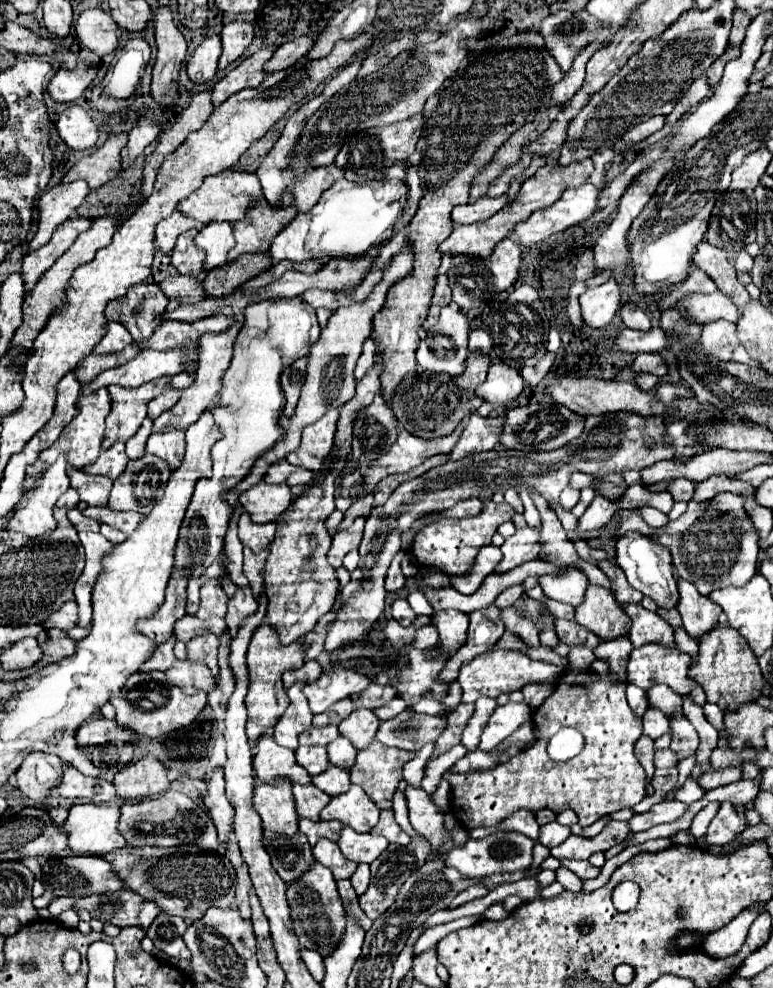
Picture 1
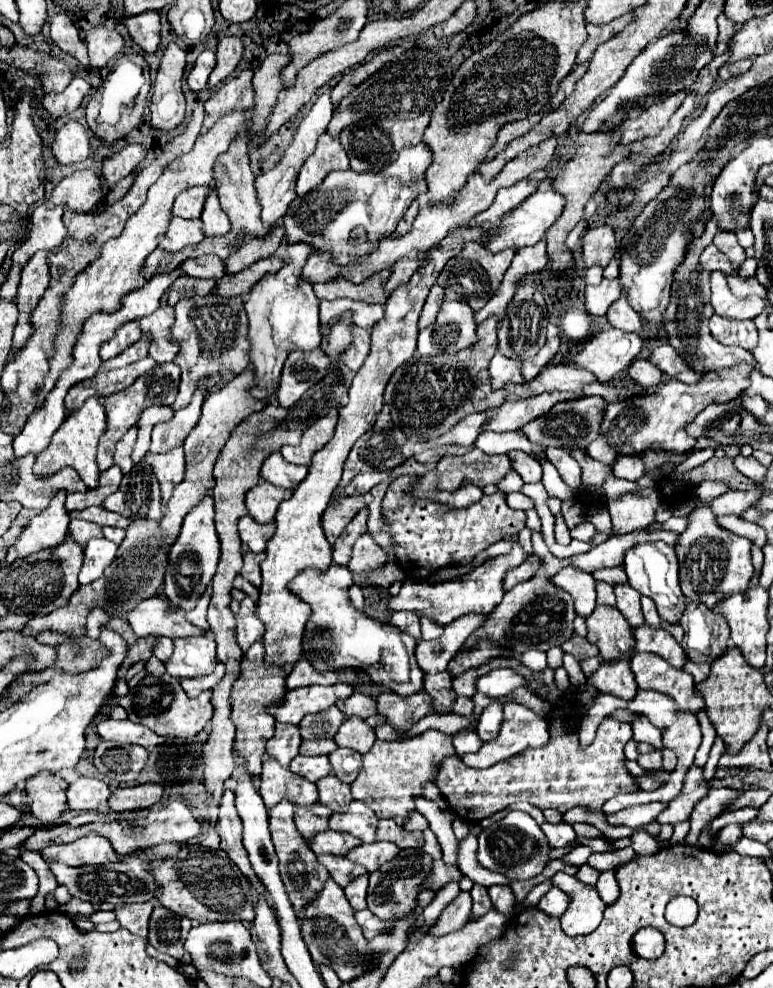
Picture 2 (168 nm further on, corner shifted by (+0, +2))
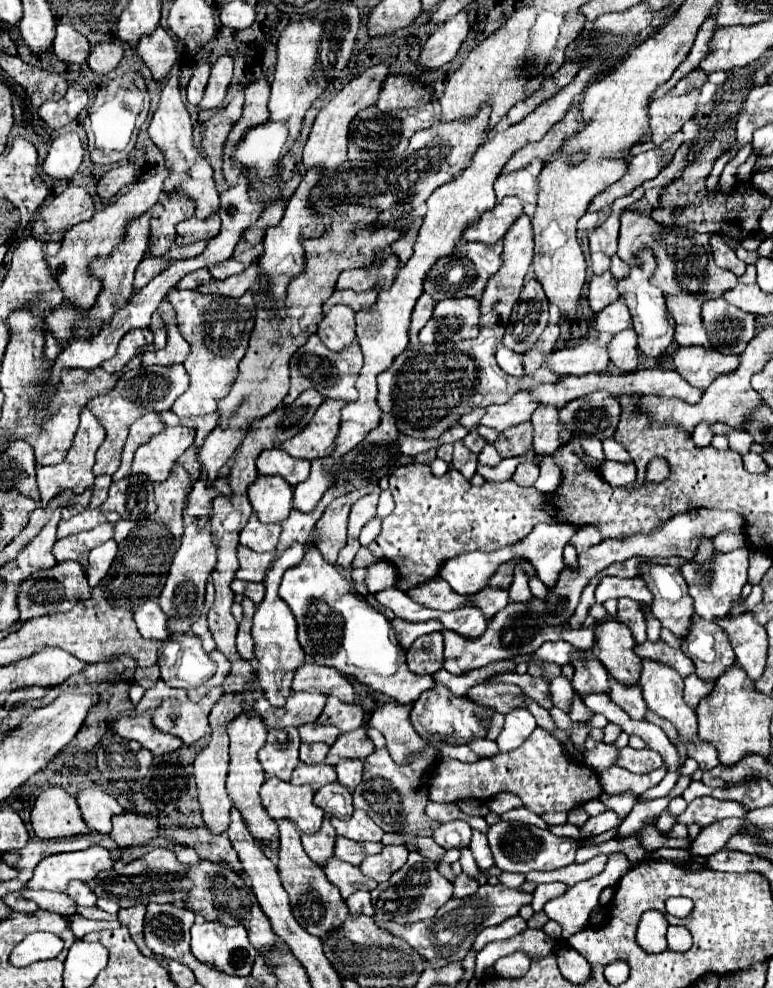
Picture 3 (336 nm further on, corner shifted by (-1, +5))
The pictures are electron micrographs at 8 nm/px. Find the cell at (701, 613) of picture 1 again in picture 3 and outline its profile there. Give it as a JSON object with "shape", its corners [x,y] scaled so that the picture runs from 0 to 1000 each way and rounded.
{"shape":[[[908,624],[895,629],[890,643],[882,647],[882,659],[898,669],[900,681],[918,689],[926,689],[926,685],[952,669],[937,637]]]}

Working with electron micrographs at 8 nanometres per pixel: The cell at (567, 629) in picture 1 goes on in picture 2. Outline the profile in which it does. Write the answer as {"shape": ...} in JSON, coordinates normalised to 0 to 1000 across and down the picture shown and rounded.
{"shape":[[[744,642],[739,648],[734,648],[726,656],[728,656],[731,662],[744,664],[749,670],[757,668],[757,666],[765,666],[765,664],[772,664],[772,662],[775,662],[772,654],[767,654],[765,650],[759,650],[759,646],[752,646],[752,644],[746,644],[746,642]]]}

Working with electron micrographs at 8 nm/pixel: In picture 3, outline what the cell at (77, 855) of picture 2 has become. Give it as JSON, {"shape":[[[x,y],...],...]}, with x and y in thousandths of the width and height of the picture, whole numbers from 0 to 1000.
{"shape":[[[114,857],[96,863],[72,863],[57,867],[47,880],[44,888],[34,894],[36,900],[60,900],[60,902],[83,902],[88,892],[101,890],[111,892],[127,886],[132,880],[145,880],[147,871],[140,859]]]}

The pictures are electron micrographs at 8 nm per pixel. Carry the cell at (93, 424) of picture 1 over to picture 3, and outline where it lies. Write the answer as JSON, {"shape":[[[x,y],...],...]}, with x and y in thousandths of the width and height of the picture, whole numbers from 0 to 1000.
{"shape":[[[106,414],[103,418],[103,432],[98,436],[98,442],[93,446],[93,452],[88,454],[85,463],[80,469],[75,471],[62,471],[62,473],[54,473],[49,471],[47,473],[47,485],[49,485],[49,495],[52,495],[52,511],[57,513],[67,503],[72,503],[78,497],[83,495],[93,495],[96,499],[109,499],[111,495],[119,495],[122,493],[122,485],[124,481],[119,479],[119,473],[122,473],[122,461],[127,456],[127,452],[132,450],[137,438],[135,438],[135,432],[129,430],[129,426],[124,424],[124,420],[119,420],[116,414]]]}

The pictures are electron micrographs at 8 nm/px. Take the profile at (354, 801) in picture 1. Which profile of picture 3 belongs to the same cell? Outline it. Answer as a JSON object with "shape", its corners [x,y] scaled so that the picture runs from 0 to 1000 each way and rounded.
{"shape":[[[461,819],[453,829],[429,827],[427,831],[437,845],[445,845],[455,851],[492,851],[497,845],[497,841],[484,833],[484,829],[468,819]]]}

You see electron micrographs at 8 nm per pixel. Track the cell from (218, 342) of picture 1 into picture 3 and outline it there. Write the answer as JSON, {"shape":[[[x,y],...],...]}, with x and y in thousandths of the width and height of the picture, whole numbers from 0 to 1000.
{"shape":[[[238,430],[212,432],[189,450],[179,452],[171,479],[189,479],[194,487],[212,487],[225,467],[248,450],[254,436]]]}

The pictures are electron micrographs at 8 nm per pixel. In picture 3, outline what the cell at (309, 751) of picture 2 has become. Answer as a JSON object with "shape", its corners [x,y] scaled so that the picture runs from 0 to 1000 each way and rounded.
{"shape":[[[391,752],[388,754],[388,770],[393,772],[414,772],[422,768],[427,760],[427,754],[419,754],[419,752]]]}

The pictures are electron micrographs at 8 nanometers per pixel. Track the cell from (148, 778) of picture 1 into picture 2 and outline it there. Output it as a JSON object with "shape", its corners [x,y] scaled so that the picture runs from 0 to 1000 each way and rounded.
{"shape":[[[180,794],[151,798],[141,808],[141,818],[146,822],[172,822],[172,820],[190,820],[208,810],[211,798],[206,794]]]}

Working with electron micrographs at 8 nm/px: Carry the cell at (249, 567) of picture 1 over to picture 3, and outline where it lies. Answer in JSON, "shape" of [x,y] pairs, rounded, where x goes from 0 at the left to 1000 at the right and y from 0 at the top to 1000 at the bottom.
{"shape":[[[308,552],[308,566],[310,576],[305,580],[308,586],[336,590],[342,586],[342,576],[347,576],[347,570],[352,568],[352,560],[331,560],[316,552]]]}

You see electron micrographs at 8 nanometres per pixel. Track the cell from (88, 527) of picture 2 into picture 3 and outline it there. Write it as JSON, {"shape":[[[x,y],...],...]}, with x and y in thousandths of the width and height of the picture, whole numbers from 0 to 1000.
{"shape":[[[132,529],[132,531],[114,535],[114,537],[101,537],[96,541],[75,546],[70,550],[70,562],[72,562],[75,568],[98,566],[101,570],[106,570],[106,574],[111,574],[116,556],[145,546],[145,541],[147,541],[145,529]]]}

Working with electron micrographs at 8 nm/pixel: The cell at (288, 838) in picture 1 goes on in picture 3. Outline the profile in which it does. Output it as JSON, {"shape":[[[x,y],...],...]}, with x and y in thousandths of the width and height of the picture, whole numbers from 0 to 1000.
{"shape":[[[362,829],[360,841],[362,841],[360,884],[362,884],[370,904],[375,908],[378,924],[380,924],[383,932],[388,932],[388,936],[393,940],[398,940],[398,944],[404,944],[409,948],[419,948],[419,944],[424,944],[424,940],[435,940],[435,936],[440,936],[440,932],[445,932],[445,928],[450,926],[450,918],[448,918],[445,910],[440,908],[440,902],[435,900],[435,896],[429,896],[422,890],[419,880],[393,863],[391,853],[388,853],[388,841],[383,839],[383,835],[375,829]]]}

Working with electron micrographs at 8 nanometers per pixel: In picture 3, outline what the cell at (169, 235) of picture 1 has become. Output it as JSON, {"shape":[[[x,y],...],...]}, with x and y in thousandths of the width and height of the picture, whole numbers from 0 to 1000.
{"shape":[[[246,220],[241,224],[233,224],[228,228],[228,246],[230,248],[241,248],[241,246],[251,246],[259,242],[274,242],[279,240],[279,236],[285,234],[285,222],[282,220],[269,220],[269,224],[259,224],[254,220]]]}

